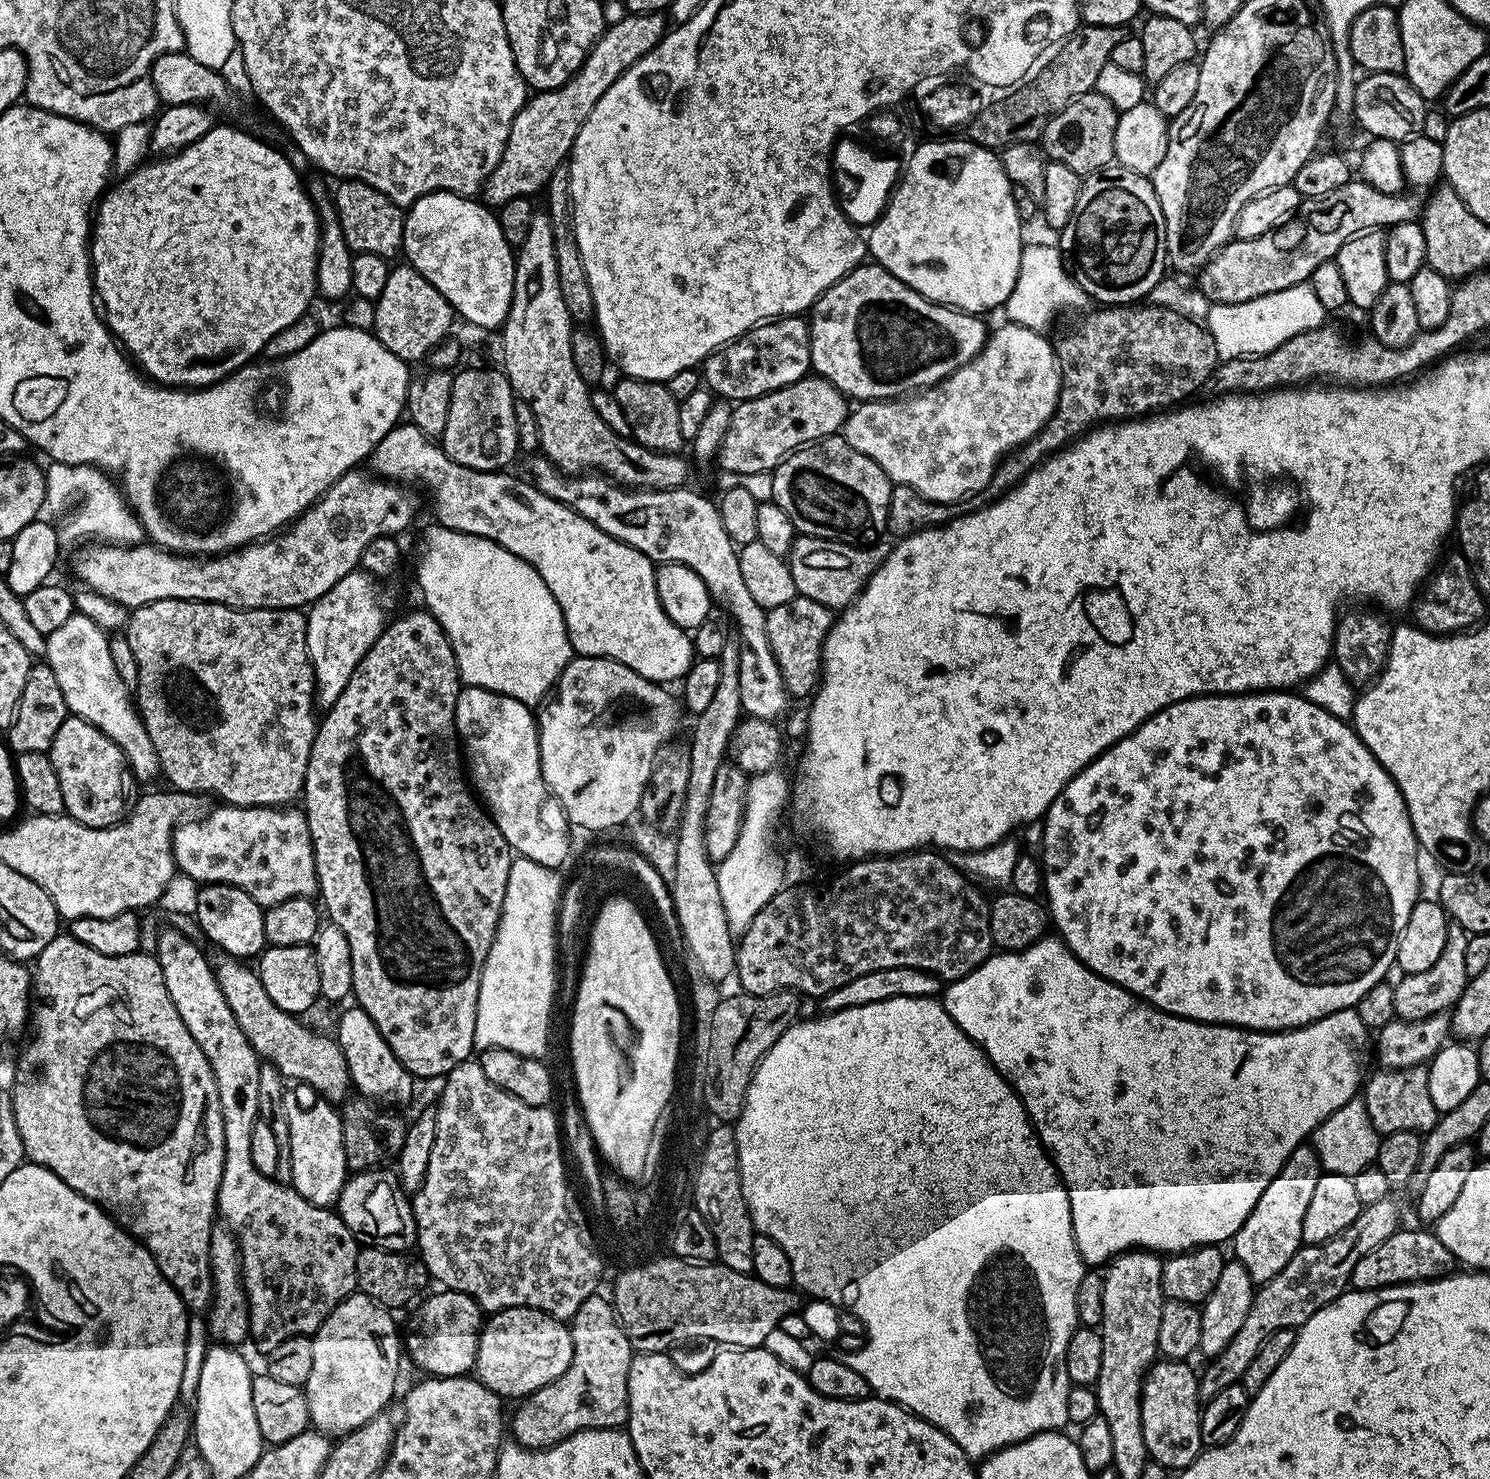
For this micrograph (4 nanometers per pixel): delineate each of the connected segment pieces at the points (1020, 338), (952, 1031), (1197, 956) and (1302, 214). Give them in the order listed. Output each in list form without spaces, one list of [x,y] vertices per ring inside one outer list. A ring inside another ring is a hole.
[[[1004,322],[997,332],[993,331],[989,335],[988,341],[984,343],[984,348],[969,364],[954,370],[954,374],[950,374],[944,380],[939,380],[937,384],[931,384],[928,388],[919,389],[895,400],[869,400],[857,403],[848,413],[848,421],[844,424],[842,435],[845,440],[850,442],[850,446],[854,446],[854,450],[858,450],[862,454],[866,454],[866,458],[878,462],[878,466],[882,466],[882,470],[888,475],[893,485],[910,486],[923,494],[925,500],[932,500],[935,504],[956,504],[963,496],[968,496],[971,492],[983,493],[991,484],[992,476],[1001,460],[1026,443],[1031,436],[1041,432],[1048,425],[1049,418],[1056,413],[1056,403],[1060,397],[1060,359],[1056,357],[1053,341],[1051,339],[1048,341],[1046,337],[1047,335],[1038,333],[1032,328]]]
[[[927,996],[926,998],[890,998],[886,1002],[870,1002],[870,1006],[854,1006],[850,1009],[842,1009],[837,1012],[820,1014],[817,1020],[804,1020],[787,1028],[774,1042],[774,1046],[760,1060],[760,1065],[752,1075],[752,1081],[748,1087],[748,1093],[744,1099],[744,1109],[740,1119],[735,1121],[736,1145],[738,1146],[738,1162],[740,1163],[740,1181],[742,1182],[742,1194],[746,1198],[746,1206],[750,1210],[752,1226],[761,1236],[768,1236],[782,1250],[786,1250],[786,1258],[790,1258],[792,1267],[792,1279],[795,1287],[801,1293],[832,1303],[834,1307],[845,1312],[858,1314],[862,1318],[864,1327],[864,1348],[857,1352],[847,1353],[846,1359],[851,1368],[858,1370],[862,1378],[872,1387],[873,1393],[881,1400],[890,1400],[899,1404],[915,1416],[922,1417],[927,1424],[933,1424],[938,1430],[942,1430],[955,1444],[963,1450],[973,1461],[979,1462],[986,1456],[991,1456],[999,1448],[1005,1448],[1011,1444],[1022,1442],[1039,1432],[1054,1432],[1063,1429],[1068,1424],[1066,1414],[1066,1398],[1070,1381],[1066,1374],[1066,1346],[1078,1327],[1076,1319],[1076,1303],[1078,1302],[1078,1282],[1082,1282],[1086,1265],[1080,1256],[1080,1251],[1074,1238],[1072,1229],[1072,1215],[1070,1214],[1070,1198],[1068,1191],[1064,1189],[1064,1181],[1060,1173],[1056,1171],[1055,1163],[1045,1152],[1044,1145],[1040,1143],[1040,1137],[1036,1129],[1032,1127],[1032,1119],[1028,1111],[1024,1109],[1024,1103],[1016,1095],[1012,1085],[1004,1079],[1004,1075],[995,1068],[971,1038],[961,1030],[954,1018],[944,1009],[939,999]]]
[[[1269,690],[1266,692],[1245,692],[1243,694],[1221,694],[1218,696],[1192,696],[1182,702],[1174,702],[1166,706],[1158,714],[1154,714],[1142,726],[1135,728],[1129,736],[1122,738],[1112,748],[1106,749],[1094,762],[1090,762],[1072,781],[1054,798],[1042,820],[1044,826],[1044,842],[1042,845],[1042,871],[1044,873],[1043,895],[1048,895],[1046,907],[1050,913],[1051,923],[1058,933],[1059,939],[1067,944],[1073,952],[1091,970],[1102,978],[1122,986],[1127,992],[1175,1016],[1185,1016],[1187,1020],[1202,1020],[1206,1024],[1231,1024],[1234,1028],[1246,1028],[1253,1032],[1283,1032],[1289,1028],[1302,1028],[1321,1020],[1324,1016],[1334,1014],[1343,1008],[1355,1008],[1356,1003],[1370,990],[1370,986],[1381,983],[1388,971],[1393,971],[1398,950],[1398,938],[1402,930],[1406,930],[1406,918],[1410,918],[1410,910],[1416,905],[1420,892],[1420,856],[1421,849],[1416,842],[1414,826],[1410,822],[1410,814],[1406,810],[1406,802],[1388,771],[1381,766],[1378,758],[1374,758],[1371,750],[1360,741],[1351,723],[1334,718],[1334,714],[1326,714],[1318,706],[1314,706],[1303,695],[1293,694],[1288,690]]]
[[[1353,178],[1348,183],[1338,186],[1338,190],[1305,203],[1298,212],[1300,228],[1292,229],[1288,228],[1289,226],[1281,226],[1258,238],[1229,240],[1203,268],[1199,269],[1198,287],[1209,301],[1217,304],[1233,304],[1253,300],[1266,294],[1274,294],[1278,290],[1286,290],[1295,284],[1311,281],[1314,270],[1318,270],[1318,266],[1322,266],[1322,262],[1333,259],[1338,254],[1338,250],[1352,236],[1369,230],[1387,230],[1392,225],[1402,222],[1417,221],[1423,213],[1423,195],[1404,195],[1374,190],[1374,186],[1370,186],[1364,180]]]

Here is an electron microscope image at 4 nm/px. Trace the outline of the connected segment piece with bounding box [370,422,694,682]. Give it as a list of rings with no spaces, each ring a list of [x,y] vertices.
[[[411,422],[397,423],[376,444],[370,457],[370,468],[377,477],[405,486],[425,484],[432,495],[432,508],[436,511],[435,523],[442,528],[490,538],[498,546],[510,550],[522,558],[546,582],[550,594],[564,612],[564,621],[573,653],[582,656],[605,656],[617,660],[630,670],[642,674],[642,678],[657,682],[679,681],[694,663],[692,637],[667,616],[656,589],[656,568],[654,561],[646,554],[634,550],[634,546],[623,544],[606,534],[594,522],[582,518],[573,508],[542,494],[535,484],[527,479],[507,476],[507,471],[479,472],[454,462],[439,443],[422,434]]]

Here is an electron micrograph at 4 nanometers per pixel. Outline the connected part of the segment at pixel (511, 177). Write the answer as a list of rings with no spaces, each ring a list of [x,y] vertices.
[[[624,14],[621,20],[616,20],[613,24],[611,21],[605,27],[600,39],[588,51],[587,58],[582,62],[582,66],[571,80],[565,82],[560,88],[537,91],[535,95],[524,101],[524,109],[516,115],[512,123],[506,150],[502,154],[498,166],[494,166],[490,178],[483,186],[483,203],[489,206],[499,206],[510,202],[510,198],[522,198],[523,196],[532,198],[535,197],[534,194],[539,188],[541,191],[547,185],[548,180],[554,174],[554,170],[558,170],[558,166],[569,159],[574,142],[578,138],[578,130],[582,130],[586,118],[590,118],[590,110],[594,110],[598,98],[602,98],[602,94],[606,94],[606,90],[610,90],[610,86],[614,86],[616,79],[633,62],[641,60],[647,52],[654,50],[654,46],[666,35],[664,18],[660,14],[651,16]]]

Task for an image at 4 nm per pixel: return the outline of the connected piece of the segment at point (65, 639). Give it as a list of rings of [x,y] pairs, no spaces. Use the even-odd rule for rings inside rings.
[[[74,614],[46,637],[46,663],[58,677],[58,686],[62,689],[62,698],[66,698],[69,713],[98,726],[106,738],[120,747],[137,781],[152,780],[161,775],[160,759],[150,742],[150,734],[140,719],[129,685],[124,684],[122,678],[118,678],[118,670],[114,670],[109,639],[109,633],[90,618]]]

